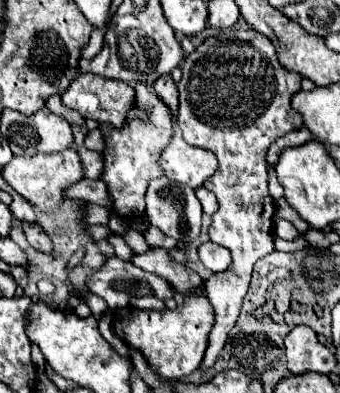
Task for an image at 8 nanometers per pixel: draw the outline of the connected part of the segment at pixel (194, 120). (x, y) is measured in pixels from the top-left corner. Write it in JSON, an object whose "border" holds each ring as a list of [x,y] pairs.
{"border":[[[224,29],[218,35],[204,39],[190,55],[184,57],[182,79],[178,85],[180,105],[178,105],[176,121],[178,121],[178,127],[182,129],[186,143],[208,149],[218,157],[218,171],[204,185],[216,195],[220,205],[216,215],[212,217],[210,239],[232,253],[232,267],[228,267],[228,271],[224,273],[214,273],[204,283],[204,293],[214,309],[214,327],[208,337],[208,349],[202,361],[202,371],[212,371],[218,361],[218,355],[226,343],[228,331],[240,315],[240,305],[248,291],[254,263],[260,257],[274,251],[274,233],[272,233],[274,201],[268,193],[266,151],[276,139],[302,127],[302,115],[290,107],[290,95],[302,89],[300,83],[302,83],[302,75],[294,71],[286,71],[278,61],[272,41],[266,35],[260,35],[256,29],[246,29],[246,31]]]}

